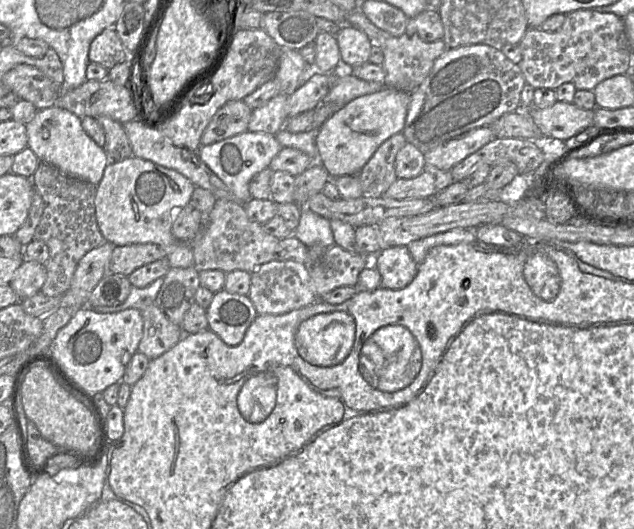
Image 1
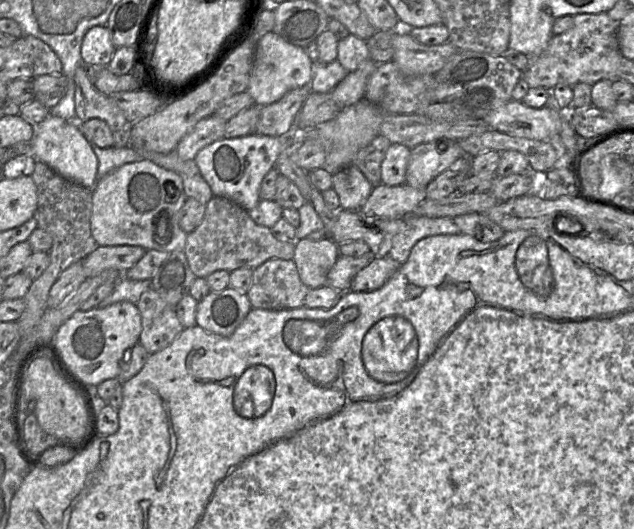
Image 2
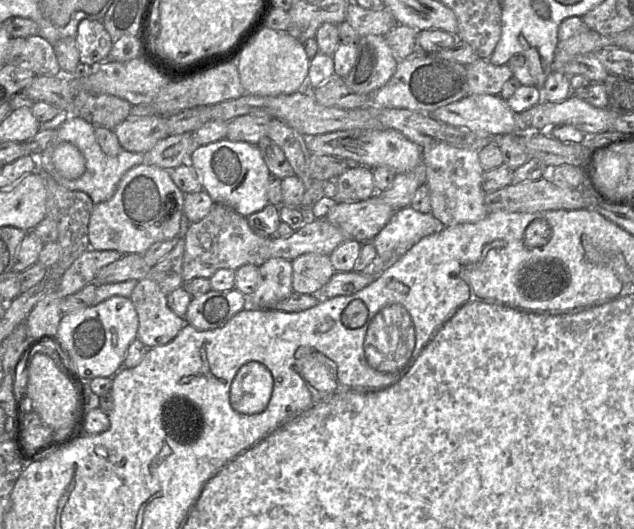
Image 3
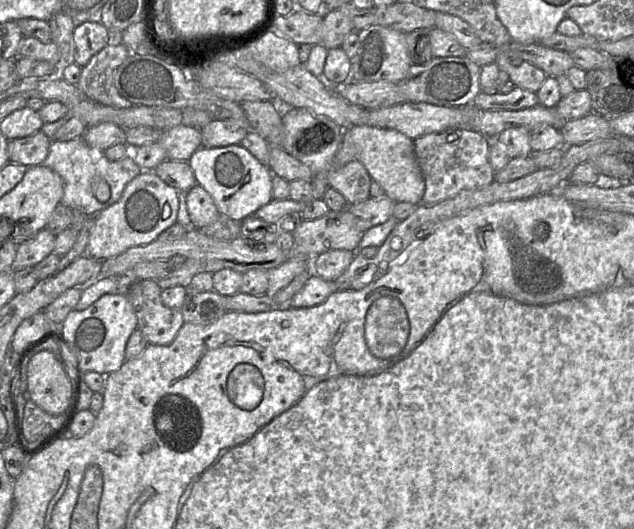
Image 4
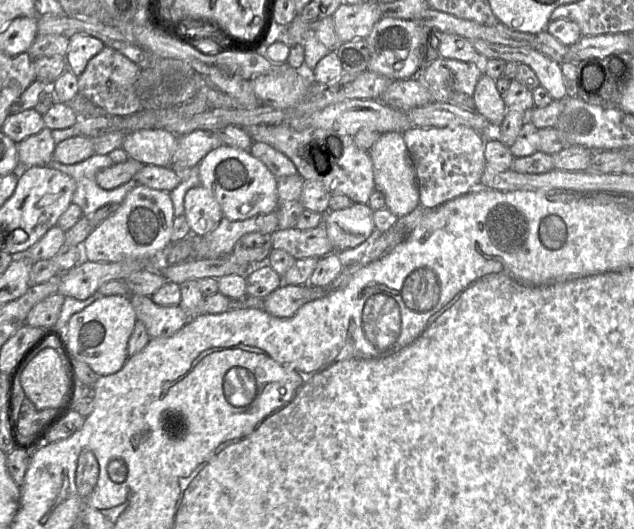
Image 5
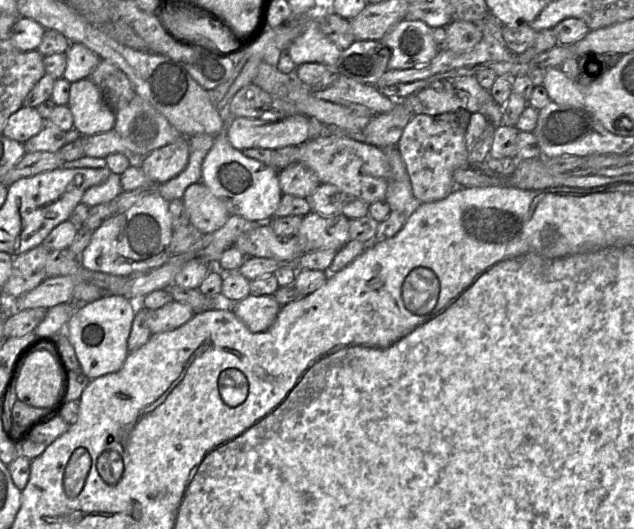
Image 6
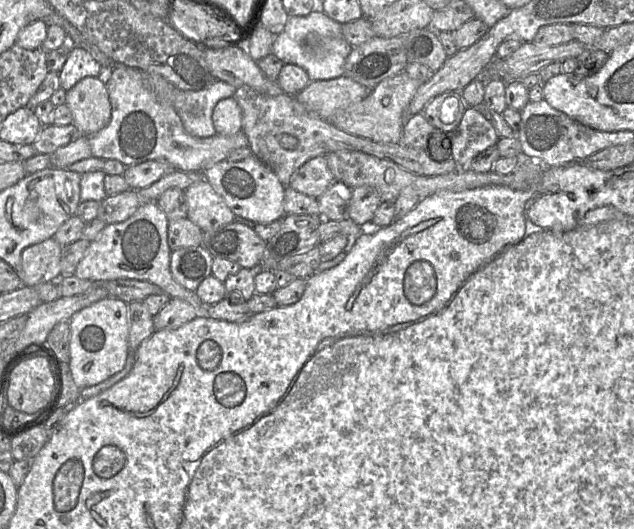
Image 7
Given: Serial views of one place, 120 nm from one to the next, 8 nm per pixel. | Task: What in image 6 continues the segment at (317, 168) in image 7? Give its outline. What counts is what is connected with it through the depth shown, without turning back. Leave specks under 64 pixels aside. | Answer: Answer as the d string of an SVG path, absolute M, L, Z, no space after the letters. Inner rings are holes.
M301 162L292 164L278 173L282 194L308 198L321 184L318 176Z

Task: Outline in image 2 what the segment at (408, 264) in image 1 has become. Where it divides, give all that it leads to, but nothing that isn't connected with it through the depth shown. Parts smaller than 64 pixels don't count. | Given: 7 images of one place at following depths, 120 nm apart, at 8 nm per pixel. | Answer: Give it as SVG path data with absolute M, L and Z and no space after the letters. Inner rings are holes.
M390 256L374 257L352 280L350 290L373 291L381 288L399 269L400 263Z

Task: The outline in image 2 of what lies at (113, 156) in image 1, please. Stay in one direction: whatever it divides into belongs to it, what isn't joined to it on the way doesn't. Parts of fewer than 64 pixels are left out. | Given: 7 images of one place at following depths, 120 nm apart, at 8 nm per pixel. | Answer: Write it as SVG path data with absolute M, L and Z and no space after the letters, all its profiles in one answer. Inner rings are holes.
M85 65L79 66L74 74L75 113L82 122L100 119L110 128L114 147L130 146L132 125L115 100L94 86L86 74Z

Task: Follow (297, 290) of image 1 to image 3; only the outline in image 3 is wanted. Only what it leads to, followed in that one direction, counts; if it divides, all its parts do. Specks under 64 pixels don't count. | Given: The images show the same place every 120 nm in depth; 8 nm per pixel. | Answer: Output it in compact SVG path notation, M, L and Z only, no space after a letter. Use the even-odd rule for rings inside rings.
M270 258L259 266L259 286L248 297L248 306L270 308L293 293L292 262L283 258Z

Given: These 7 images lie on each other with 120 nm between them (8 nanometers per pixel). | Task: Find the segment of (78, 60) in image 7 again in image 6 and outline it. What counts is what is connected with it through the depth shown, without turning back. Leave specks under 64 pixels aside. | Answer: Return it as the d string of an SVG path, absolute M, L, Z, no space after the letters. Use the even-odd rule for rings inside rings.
M71 43L66 51L66 69L62 77L70 83L88 78L100 60L100 57L85 45Z

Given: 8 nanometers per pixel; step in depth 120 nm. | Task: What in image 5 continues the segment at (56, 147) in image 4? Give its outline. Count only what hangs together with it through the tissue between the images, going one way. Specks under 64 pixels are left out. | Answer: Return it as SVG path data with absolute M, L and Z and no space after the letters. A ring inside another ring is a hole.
M94 154L73 164L50 160L47 166L66 173L75 180L76 189L72 196L72 203L81 207L83 216L89 216L106 204L121 204L129 191L137 185L135 178L131 178L114 189L101 188L96 182L97 172L113 164L108 154Z

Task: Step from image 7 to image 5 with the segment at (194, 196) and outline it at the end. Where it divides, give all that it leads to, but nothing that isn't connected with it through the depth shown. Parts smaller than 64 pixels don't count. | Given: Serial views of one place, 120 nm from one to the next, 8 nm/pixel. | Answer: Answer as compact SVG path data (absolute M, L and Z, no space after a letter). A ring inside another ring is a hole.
M202 184L192 187L186 192L184 215L191 228L190 235L196 236L209 233L224 218L219 202Z

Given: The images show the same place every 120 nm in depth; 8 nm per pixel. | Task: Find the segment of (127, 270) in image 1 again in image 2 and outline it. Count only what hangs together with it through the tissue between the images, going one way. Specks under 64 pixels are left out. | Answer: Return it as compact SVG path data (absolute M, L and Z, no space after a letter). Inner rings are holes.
M99 246L82 260L84 275L92 278L107 269L125 273L145 253L146 250L140 246Z

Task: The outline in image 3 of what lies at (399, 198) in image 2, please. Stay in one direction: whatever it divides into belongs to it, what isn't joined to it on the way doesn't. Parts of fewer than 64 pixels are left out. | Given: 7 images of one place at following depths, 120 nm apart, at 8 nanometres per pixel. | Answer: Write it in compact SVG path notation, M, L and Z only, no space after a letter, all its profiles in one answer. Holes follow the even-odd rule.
M376 194L364 201L337 202L324 217L360 243L371 242L397 210Z

